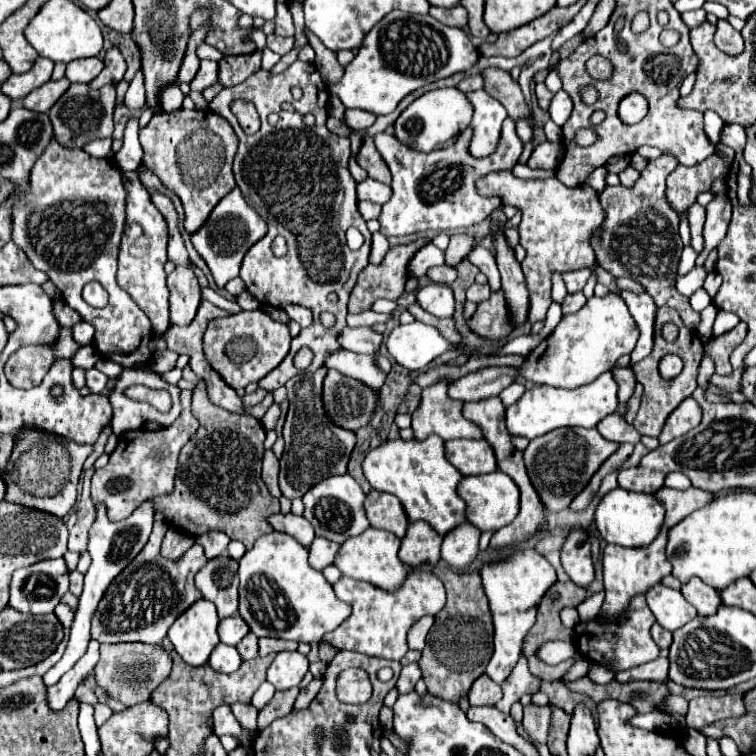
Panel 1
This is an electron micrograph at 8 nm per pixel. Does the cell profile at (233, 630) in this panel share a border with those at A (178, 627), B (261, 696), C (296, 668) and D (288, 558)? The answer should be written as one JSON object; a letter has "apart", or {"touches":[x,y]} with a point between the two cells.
{"A":{"touches":[217,631]},"B":"apart","C":"apart","D":{"touches":[244,621]}}

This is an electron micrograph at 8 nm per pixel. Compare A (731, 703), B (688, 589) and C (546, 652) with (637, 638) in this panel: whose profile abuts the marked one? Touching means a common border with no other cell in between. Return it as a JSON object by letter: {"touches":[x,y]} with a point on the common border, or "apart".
{"A":"apart","B":"apart","C":{"touches":[572,643]}}

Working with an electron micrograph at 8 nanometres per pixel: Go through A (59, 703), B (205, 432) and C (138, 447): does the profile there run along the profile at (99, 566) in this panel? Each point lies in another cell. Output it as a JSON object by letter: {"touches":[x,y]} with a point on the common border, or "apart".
{"A":{"touches":[71,667]},"B":{"touches":[153,505]},"C":{"touches":[119,519]}}

